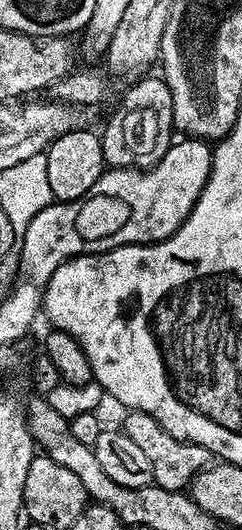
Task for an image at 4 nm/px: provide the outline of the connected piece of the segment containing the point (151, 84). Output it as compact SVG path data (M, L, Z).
M139 77L132 82L136 83L124 93L119 108L112 113L111 120L107 123L107 128L101 131L103 161L108 168L150 169L156 167L173 142L175 131L173 93L166 79L143 78L147 77Z

